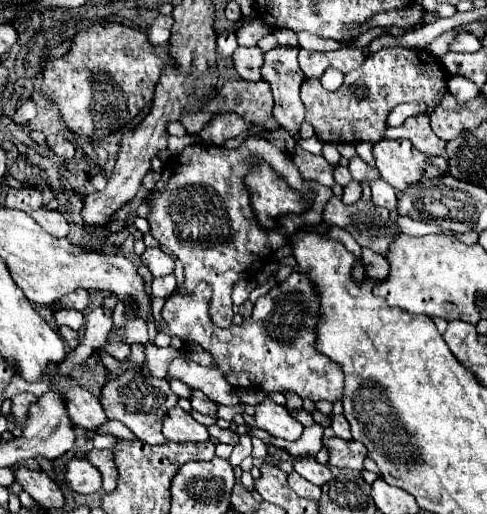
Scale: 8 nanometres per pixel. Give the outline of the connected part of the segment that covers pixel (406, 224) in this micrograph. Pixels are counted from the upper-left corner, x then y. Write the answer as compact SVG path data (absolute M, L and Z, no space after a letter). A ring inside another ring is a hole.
M393 215L393 219L397 221L397 227L405 233L405 235L427 235L427 233L441 233L439 227L435 227L433 223L419 223L419 221L411 221L411 219L399 219L399 215Z

